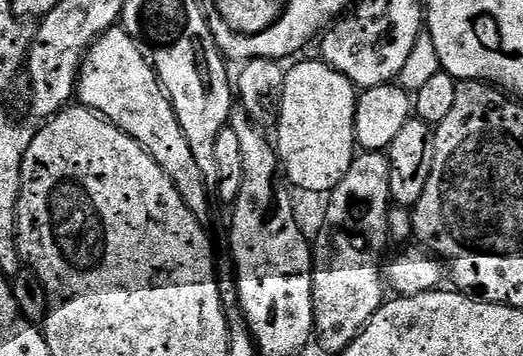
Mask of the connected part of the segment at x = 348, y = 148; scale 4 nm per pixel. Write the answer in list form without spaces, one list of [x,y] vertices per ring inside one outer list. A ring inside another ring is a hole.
[[[323,59],[304,60],[285,71],[280,118],[274,129],[274,143],[280,157],[283,175],[293,189],[301,188],[304,192],[331,194],[338,186],[338,182],[346,178],[352,161],[358,155],[354,126],[357,95],[356,85],[351,84],[338,70],[324,63]]]

